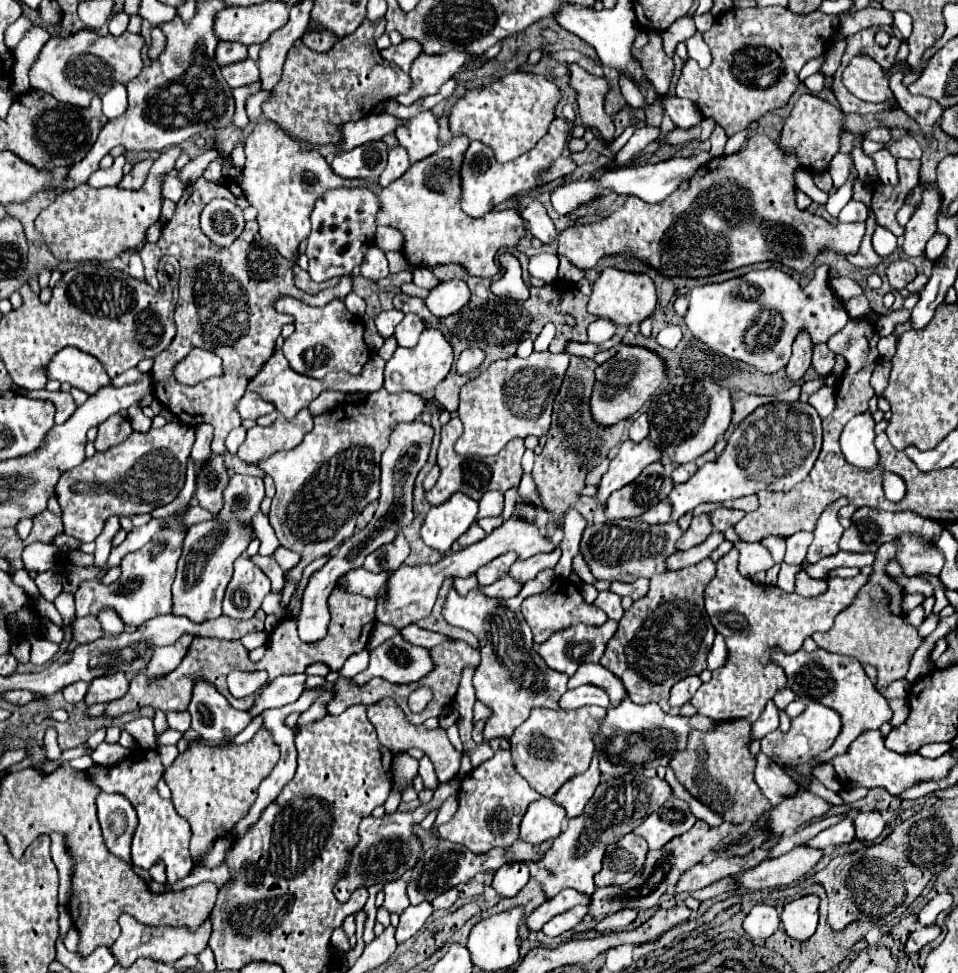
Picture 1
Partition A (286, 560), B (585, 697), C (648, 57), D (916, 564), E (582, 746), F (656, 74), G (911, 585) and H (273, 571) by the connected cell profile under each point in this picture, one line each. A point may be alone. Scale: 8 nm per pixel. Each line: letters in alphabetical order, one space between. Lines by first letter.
A
B
C F
D
E
G
H

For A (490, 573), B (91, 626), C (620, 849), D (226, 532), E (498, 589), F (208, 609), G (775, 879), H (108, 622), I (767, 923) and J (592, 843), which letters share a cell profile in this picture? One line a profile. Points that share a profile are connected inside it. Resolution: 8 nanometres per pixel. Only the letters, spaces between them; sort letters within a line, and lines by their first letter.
A
B
C
D F
E
G
H
I
J

